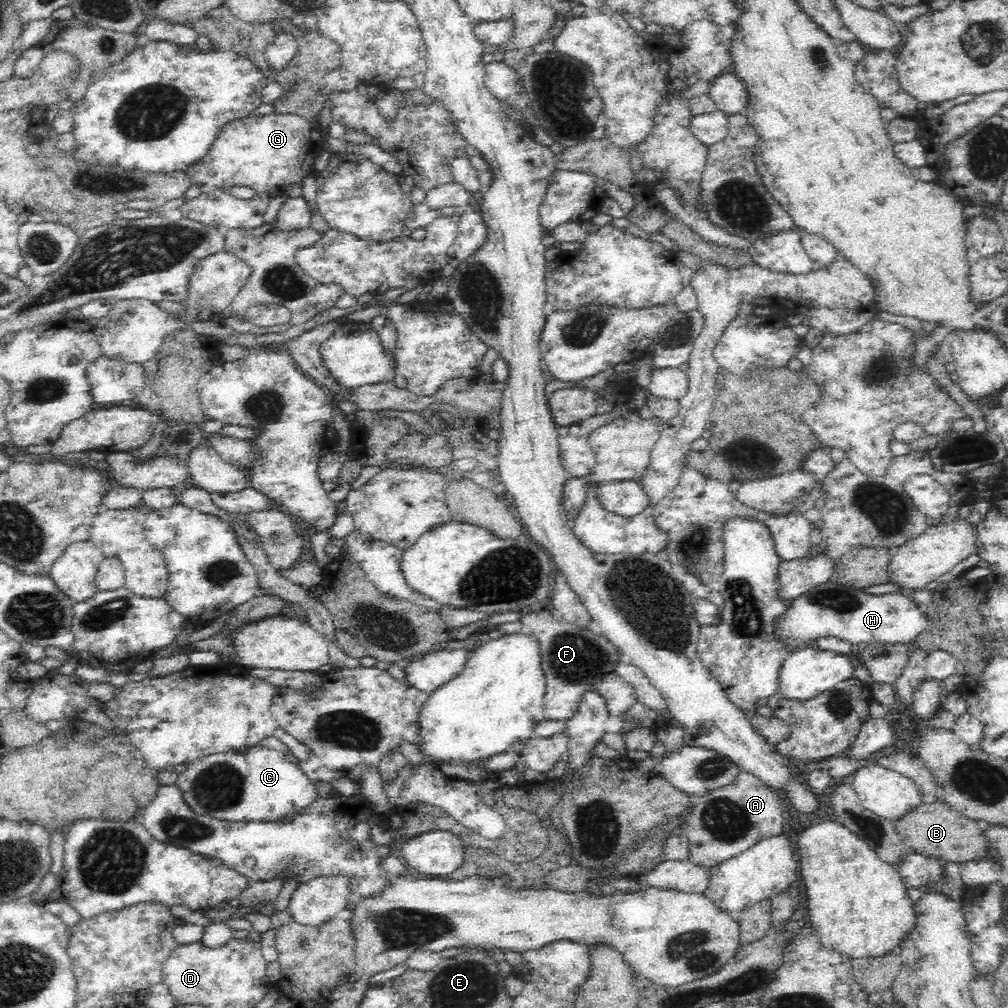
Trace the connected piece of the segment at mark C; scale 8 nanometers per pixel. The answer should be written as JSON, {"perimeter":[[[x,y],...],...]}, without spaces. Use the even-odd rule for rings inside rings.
{"perimeter":[[[260,745],[217,752],[189,762],[186,770],[178,774],[175,785],[196,815],[230,822],[289,819],[318,798],[316,785],[296,763],[288,761],[283,753]]]}

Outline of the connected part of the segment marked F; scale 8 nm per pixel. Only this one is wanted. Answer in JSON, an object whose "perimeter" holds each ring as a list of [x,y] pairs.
{"perimeter":[[[551,608],[525,611],[519,621],[524,630],[539,641],[545,679],[543,714],[548,720],[567,721],[572,718],[580,706],[584,691],[595,687],[603,674],[614,671],[620,660],[628,662],[608,638],[562,620]]]}

